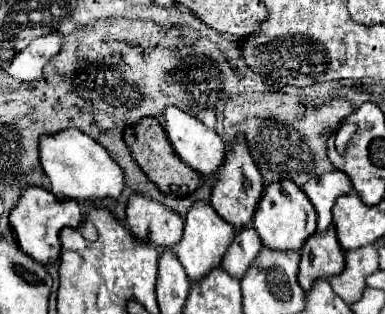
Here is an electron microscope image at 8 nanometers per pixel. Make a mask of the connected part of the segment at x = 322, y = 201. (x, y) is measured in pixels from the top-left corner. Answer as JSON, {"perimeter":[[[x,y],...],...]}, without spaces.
{"perimeter":[[[334,170],[334,172],[308,180],[304,184],[304,192],[316,208],[318,232],[326,232],[328,226],[332,224],[332,208],[334,208],[338,196],[350,196],[350,194],[354,194],[354,188],[344,172]]]}

